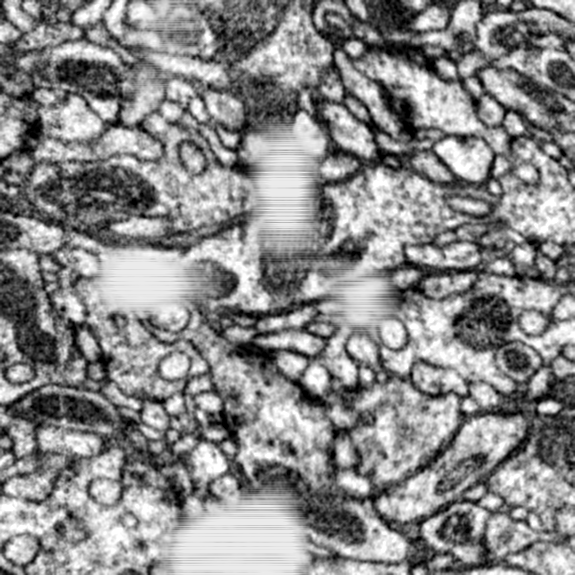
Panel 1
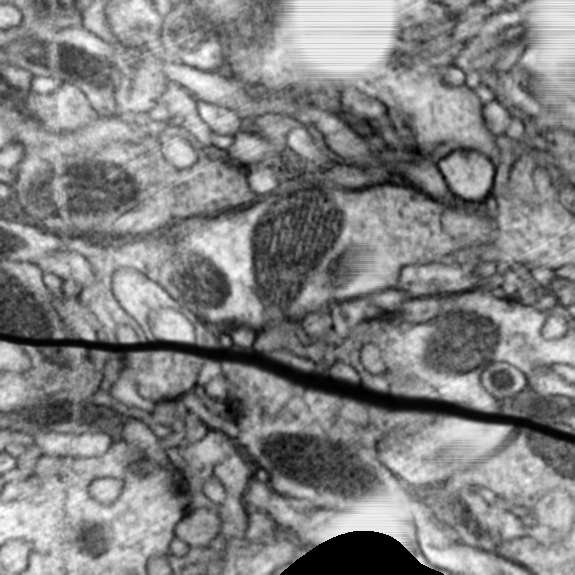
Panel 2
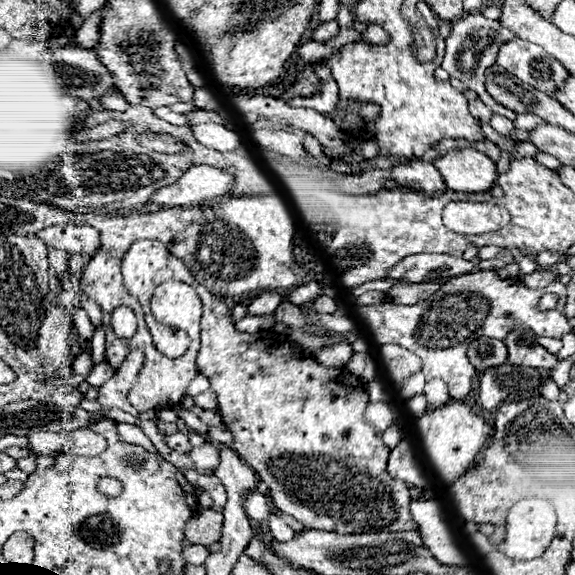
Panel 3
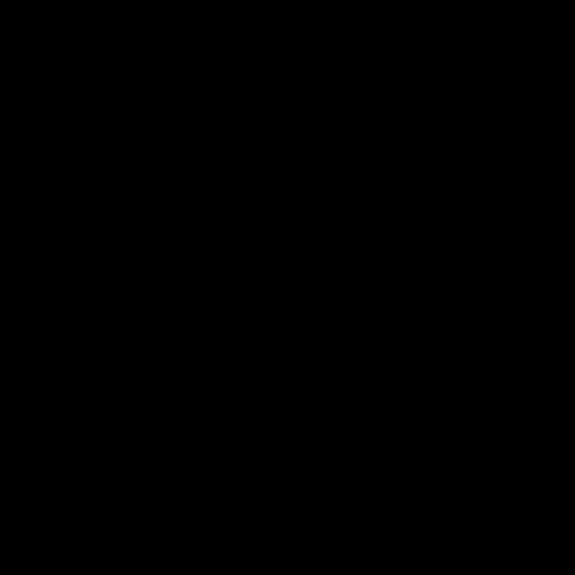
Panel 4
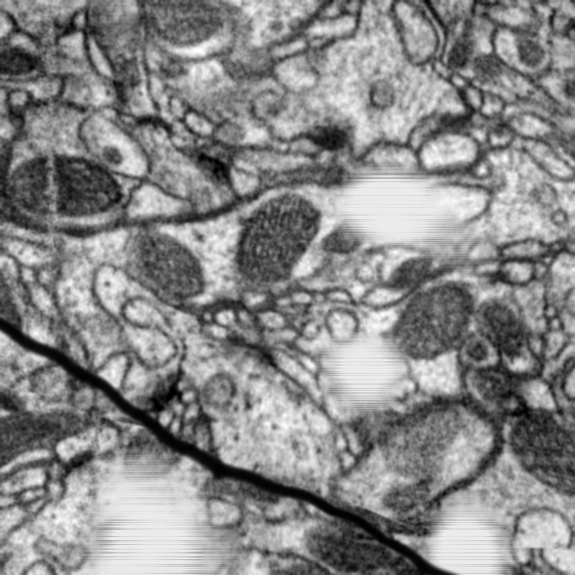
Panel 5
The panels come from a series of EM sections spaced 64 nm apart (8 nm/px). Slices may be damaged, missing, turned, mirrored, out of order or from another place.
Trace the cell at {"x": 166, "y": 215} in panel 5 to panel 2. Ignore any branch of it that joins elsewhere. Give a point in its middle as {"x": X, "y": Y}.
{"x": 159, "y": 210}

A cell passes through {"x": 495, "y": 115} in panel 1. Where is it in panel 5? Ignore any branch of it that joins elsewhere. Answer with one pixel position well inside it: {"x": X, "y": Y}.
{"x": 473, "y": 97}

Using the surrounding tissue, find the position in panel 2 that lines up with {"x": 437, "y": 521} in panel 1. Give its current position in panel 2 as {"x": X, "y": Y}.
{"x": 440, "y": 493}

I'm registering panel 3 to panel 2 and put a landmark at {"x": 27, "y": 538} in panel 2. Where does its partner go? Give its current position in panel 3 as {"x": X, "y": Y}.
{"x": 34, "y": 529}

